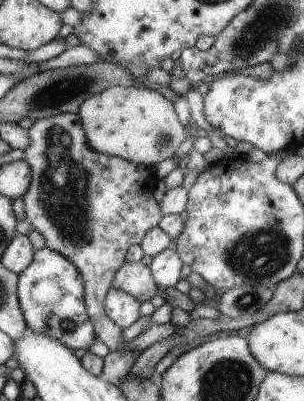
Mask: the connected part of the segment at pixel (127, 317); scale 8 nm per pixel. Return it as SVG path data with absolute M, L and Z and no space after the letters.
M116 287L108 291L104 307L106 316L120 329L128 328L141 317L141 302Z

